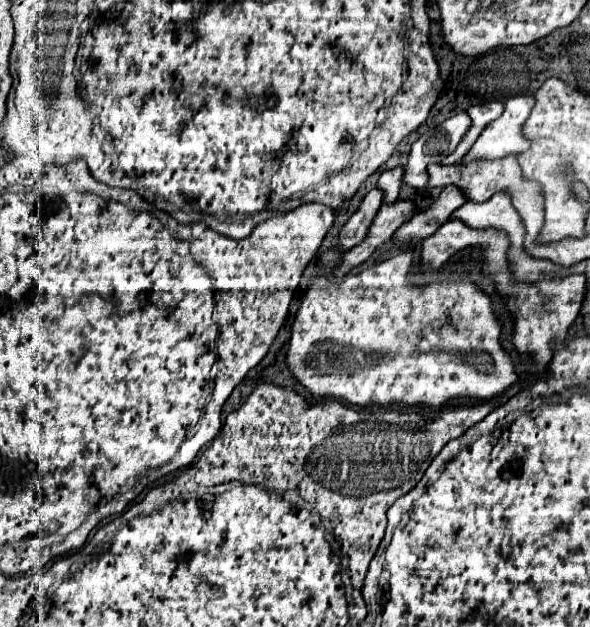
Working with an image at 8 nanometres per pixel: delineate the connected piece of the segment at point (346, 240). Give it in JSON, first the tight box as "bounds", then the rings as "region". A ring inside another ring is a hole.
{"bounds":[339,187,383,251],"region":[[[375,187],[365,195],[361,207],[351,215],[351,219],[343,225],[343,229],[339,233],[339,247],[343,251],[359,245],[367,237],[369,225],[373,223],[373,217],[377,213],[377,209],[381,207],[381,203],[383,203],[381,189]]]}

